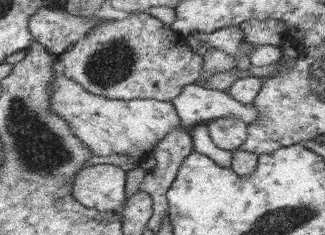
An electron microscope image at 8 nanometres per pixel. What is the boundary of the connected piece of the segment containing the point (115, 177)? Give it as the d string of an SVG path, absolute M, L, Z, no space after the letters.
M91 165L80 169L72 183L72 196L83 207L117 209L126 195L125 171L113 165Z

